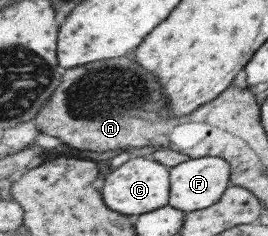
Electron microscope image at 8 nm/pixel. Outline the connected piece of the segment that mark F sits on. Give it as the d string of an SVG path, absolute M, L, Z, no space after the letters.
M205 156L199 159L189 159L186 163L171 168L170 179L172 181L172 190L169 205L189 213L203 210L220 201L220 196L228 190L227 183L231 179L231 169L227 165L227 161L220 159L220 157Z

